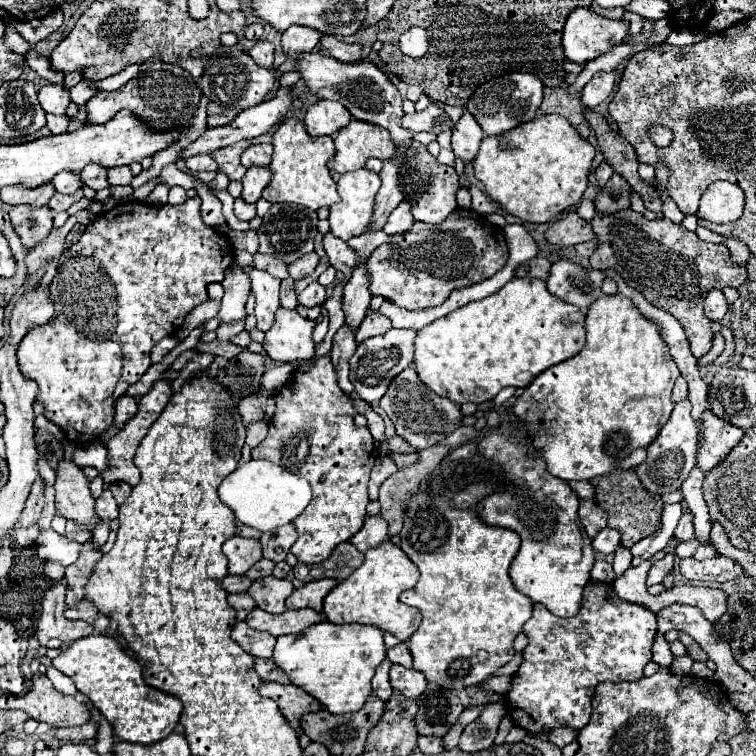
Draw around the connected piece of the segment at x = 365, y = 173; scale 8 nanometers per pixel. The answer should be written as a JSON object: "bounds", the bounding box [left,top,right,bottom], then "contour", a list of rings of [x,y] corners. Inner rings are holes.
{"bounds":[329,170,381,240],"contour":[[[355,170],[341,174],[337,182],[337,192],[341,196],[339,206],[329,208],[329,224],[331,232],[341,238],[349,240],[353,236],[363,234],[373,218],[375,196],[381,188],[379,174],[371,170]]]}

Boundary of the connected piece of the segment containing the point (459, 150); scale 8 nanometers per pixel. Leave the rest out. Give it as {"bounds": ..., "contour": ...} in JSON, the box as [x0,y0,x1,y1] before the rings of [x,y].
{"bounds":[451,112,483,164],"contour":[[[465,112],[455,128],[453,128],[453,138],[451,138],[451,146],[453,146],[453,152],[457,158],[461,158],[465,164],[467,162],[473,162],[475,156],[477,156],[477,150],[479,150],[479,144],[483,140],[483,130],[479,128],[479,124],[475,122],[475,118]]]}

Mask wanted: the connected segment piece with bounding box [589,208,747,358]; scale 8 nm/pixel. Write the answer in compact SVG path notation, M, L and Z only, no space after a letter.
M631 208L613 214L597 212L591 220L597 234L597 250L589 258L595 270L613 268L623 280L639 290L653 306L671 312L683 326L695 358L711 350L711 324L703 314L705 294L711 288L739 288L747 280L747 266L737 264L725 244L709 244L669 218L647 220Z

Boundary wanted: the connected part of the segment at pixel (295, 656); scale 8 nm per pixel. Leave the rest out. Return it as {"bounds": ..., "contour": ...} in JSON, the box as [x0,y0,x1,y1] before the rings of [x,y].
{"bounds":[273,620,385,714],"contour":[[[323,620],[299,634],[279,636],[273,660],[283,668],[295,686],[315,696],[331,714],[347,714],[361,710],[371,694],[371,678],[385,660],[383,632],[377,626],[333,624]]]}

